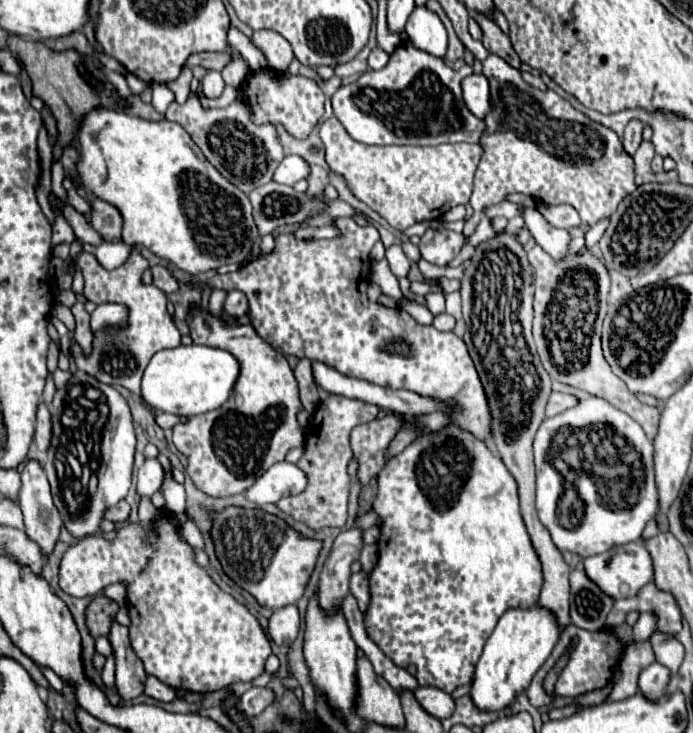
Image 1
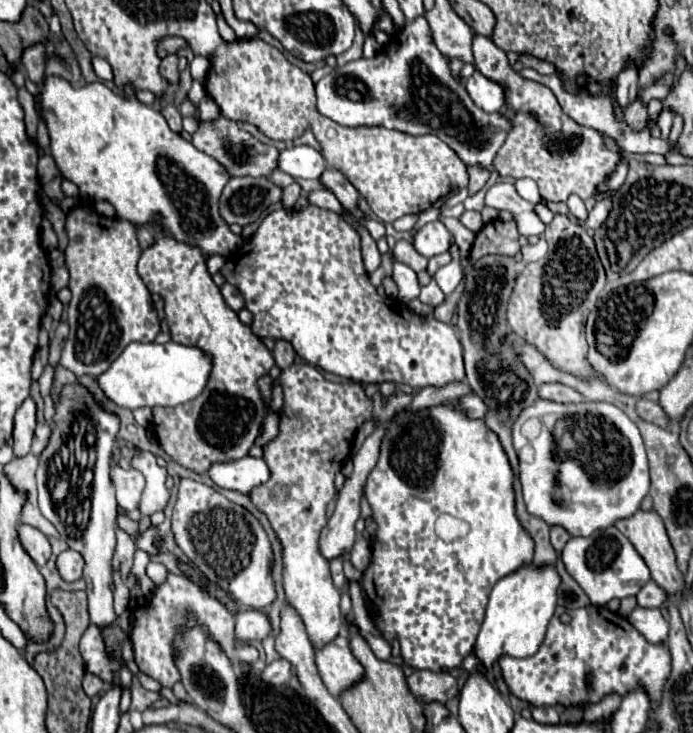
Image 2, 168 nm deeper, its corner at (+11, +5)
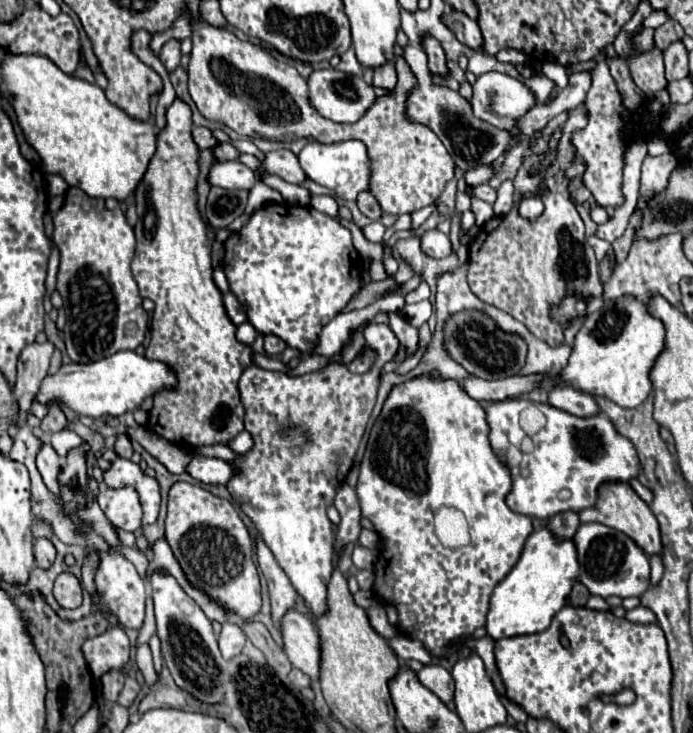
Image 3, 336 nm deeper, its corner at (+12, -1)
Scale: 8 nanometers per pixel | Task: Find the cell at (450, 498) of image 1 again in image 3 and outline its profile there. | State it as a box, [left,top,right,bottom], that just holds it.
[356,376,534,660]

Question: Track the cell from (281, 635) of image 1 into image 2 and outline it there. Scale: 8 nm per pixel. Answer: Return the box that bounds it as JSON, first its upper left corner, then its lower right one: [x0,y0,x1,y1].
[235,610,271,644]

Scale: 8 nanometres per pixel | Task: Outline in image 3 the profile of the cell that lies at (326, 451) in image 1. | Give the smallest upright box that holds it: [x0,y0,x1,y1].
[228,324,400,618]

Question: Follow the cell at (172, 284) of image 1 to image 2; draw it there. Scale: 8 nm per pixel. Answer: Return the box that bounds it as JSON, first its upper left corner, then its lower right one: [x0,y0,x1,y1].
[137,224,275,472]

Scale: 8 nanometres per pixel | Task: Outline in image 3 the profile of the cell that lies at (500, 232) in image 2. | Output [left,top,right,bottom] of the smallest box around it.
[468,104,602,346]

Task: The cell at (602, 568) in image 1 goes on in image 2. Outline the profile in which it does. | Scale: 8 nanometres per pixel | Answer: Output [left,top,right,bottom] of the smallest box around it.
[561,526,651,606]

